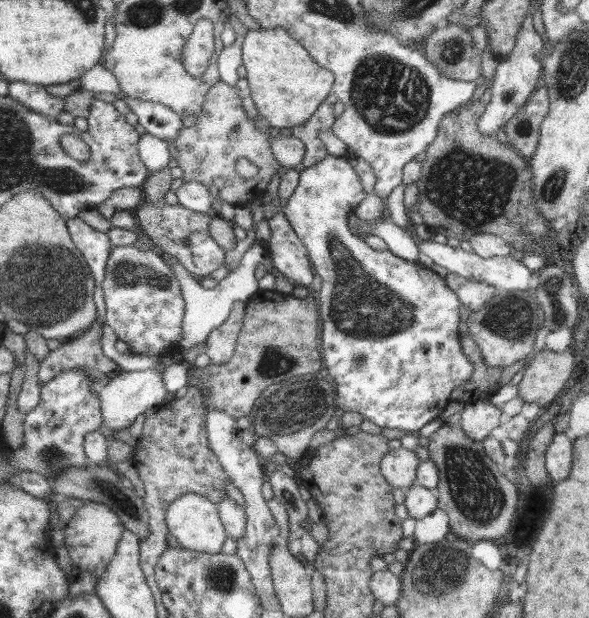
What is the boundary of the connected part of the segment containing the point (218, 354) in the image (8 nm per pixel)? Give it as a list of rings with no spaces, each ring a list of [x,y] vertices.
[[[234,301],[228,318],[218,325],[204,341],[205,354],[214,364],[225,365],[232,359],[244,315],[245,302]]]

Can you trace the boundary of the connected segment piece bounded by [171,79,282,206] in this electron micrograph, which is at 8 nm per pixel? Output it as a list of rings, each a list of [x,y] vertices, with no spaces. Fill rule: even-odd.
[[[218,80],[210,87],[202,112],[196,115],[196,124],[190,128],[182,128],[180,138],[171,142],[178,166],[183,170],[182,180],[198,182],[207,188],[216,186],[219,196],[224,202],[235,206],[241,202],[261,200],[266,185],[280,169],[281,164],[273,157],[270,145],[270,134],[262,133],[249,120],[243,109],[242,93],[234,87]],[[247,158],[257,166],[255,177],[245,179],[236,170],[237,160]]]

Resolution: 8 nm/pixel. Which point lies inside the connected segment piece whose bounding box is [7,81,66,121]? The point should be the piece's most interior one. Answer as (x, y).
(35, 97)

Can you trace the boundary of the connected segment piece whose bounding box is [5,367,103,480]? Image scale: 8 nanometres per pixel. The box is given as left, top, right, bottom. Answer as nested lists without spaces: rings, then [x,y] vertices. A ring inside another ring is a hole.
[[[79,367],[62,371],[46,384],[41,385],[39,403],[32,412],[25,415],[23,424],[23,446],[8,452],[6,461],[22,471],[32,471],[48,480],[68,467],[83,467],[90,463],[86,456],[83,440],[91,432],[98,431],[102,424],[100,399],[97,388],[93,387],[93,377]],[[62,418],[63,422],[54,428],[48,427],[49,420]]]

